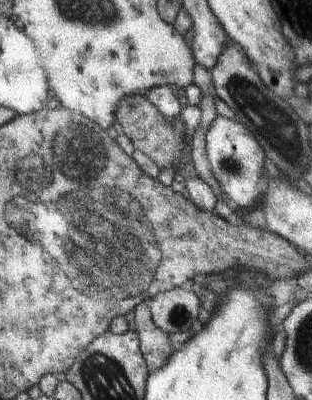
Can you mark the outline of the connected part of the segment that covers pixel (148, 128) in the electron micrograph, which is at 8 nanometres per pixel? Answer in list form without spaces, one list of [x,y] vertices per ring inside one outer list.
[[[130,95],[119,100],[116,111],[117,127],[121,133],[125,133],[135,150],[142,151],[150,157],[161,169],[174,167],[182,169],[189,162],[187,132],[181,117],[167,119],[145,96]]]

